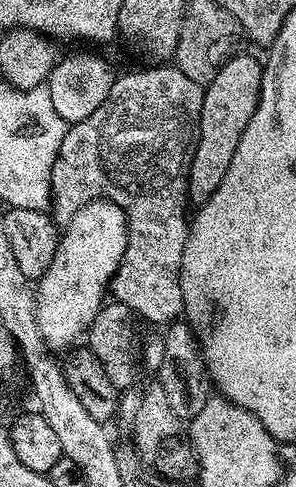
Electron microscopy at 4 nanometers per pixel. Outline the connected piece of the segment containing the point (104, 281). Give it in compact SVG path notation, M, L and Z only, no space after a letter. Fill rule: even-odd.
M99 200L90 202L74 214L70 222L65 223L61 233L58 250L49 268L43 272L36 282L36 301L34 312L36 324L40 328L40 336L52 352L65 351L73 347L78 337L83 337L84 331L90 327L92 320L97 316L108 298L114 276L128 244L129 228L126 227L126 213L114 202Z

